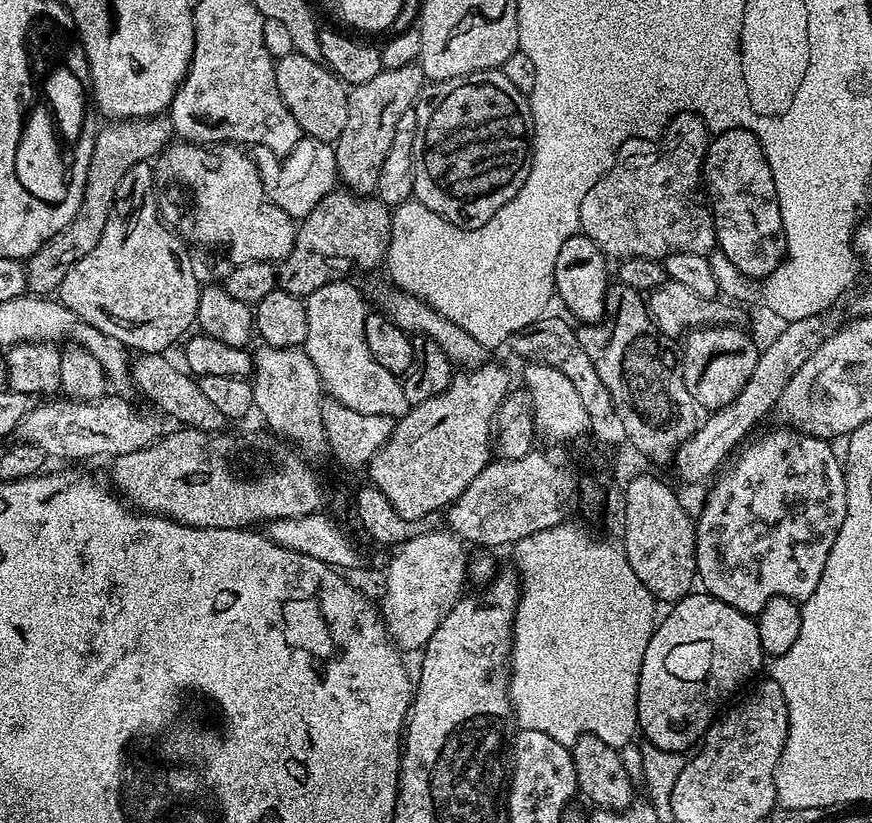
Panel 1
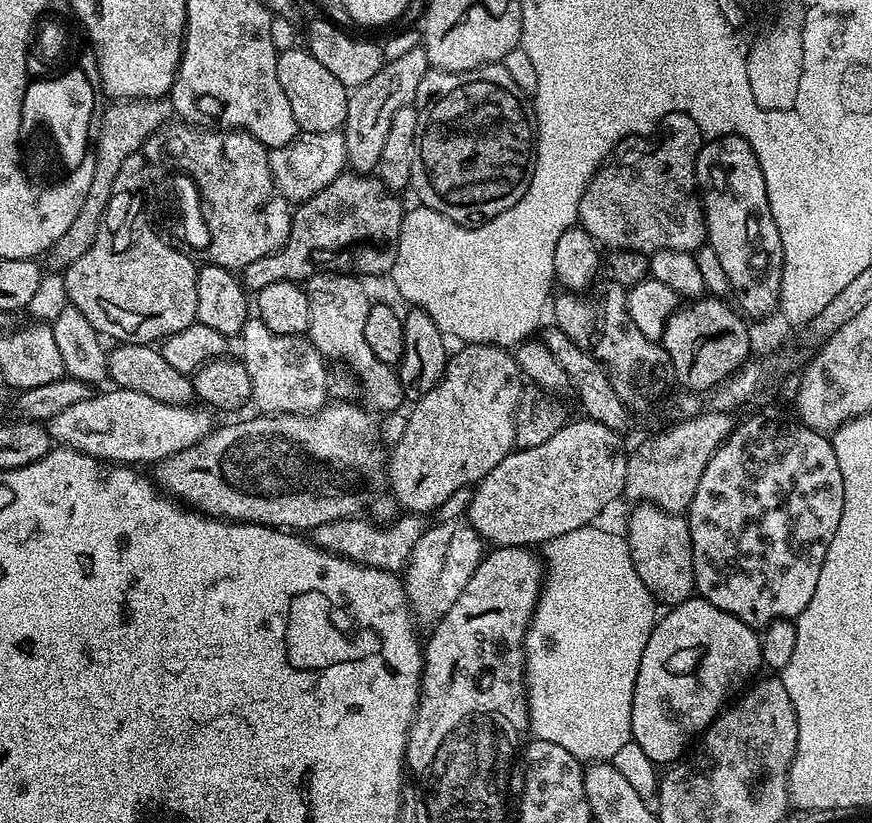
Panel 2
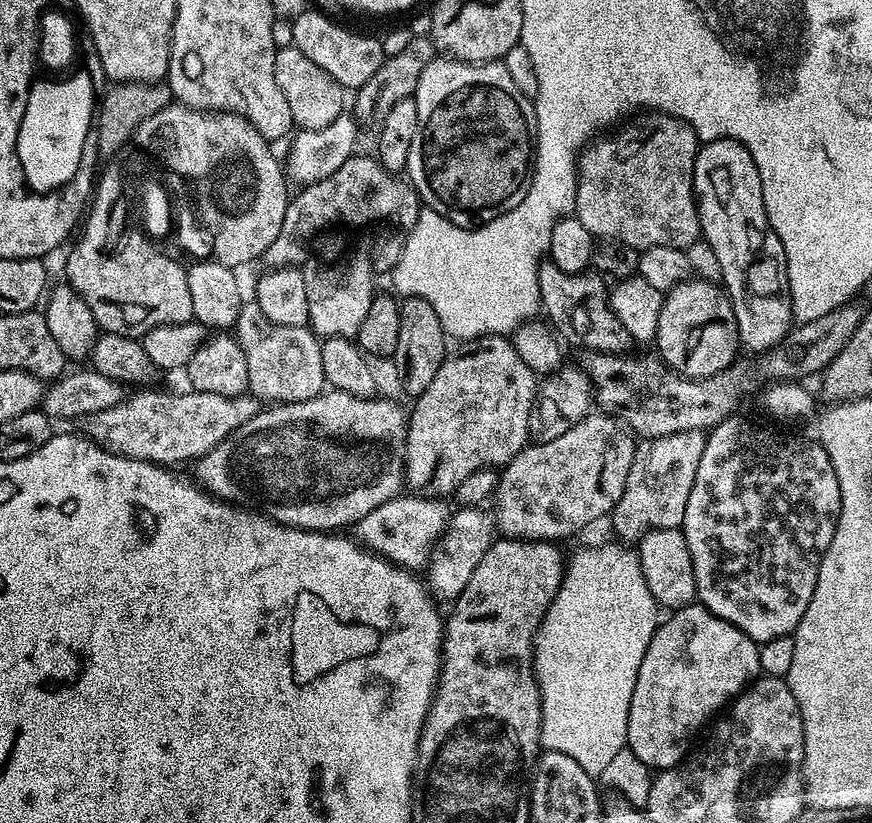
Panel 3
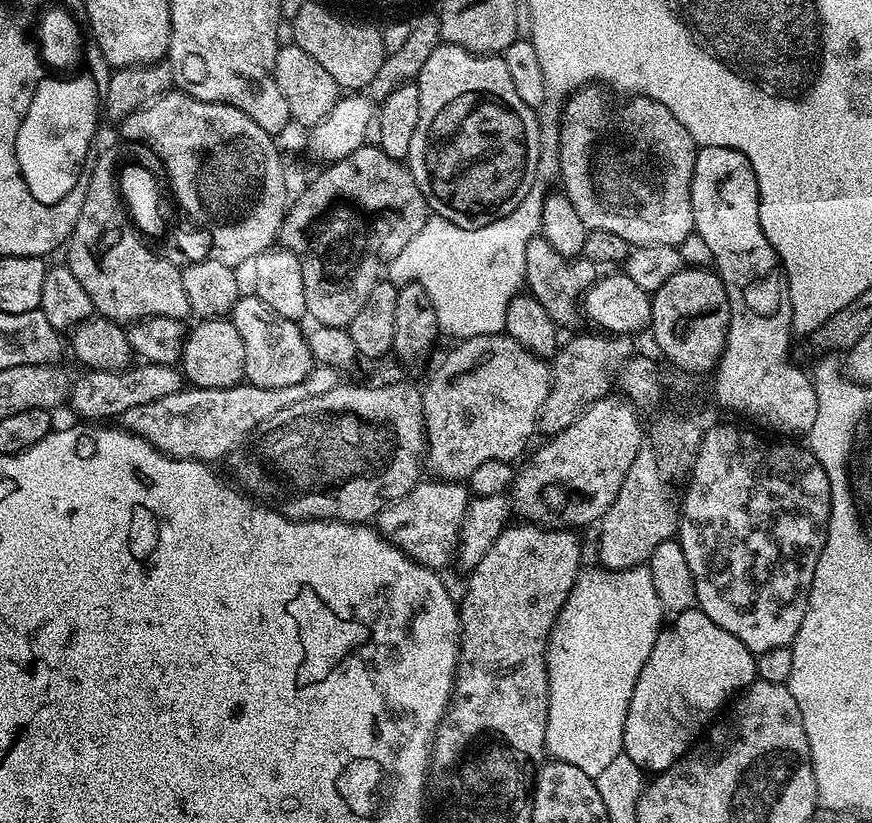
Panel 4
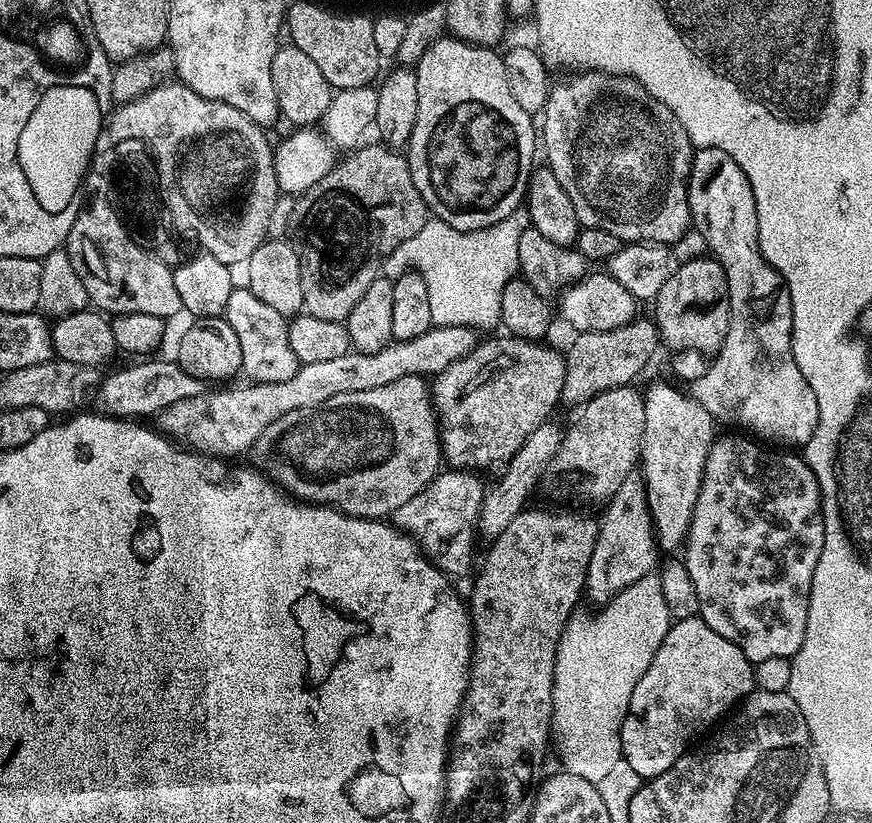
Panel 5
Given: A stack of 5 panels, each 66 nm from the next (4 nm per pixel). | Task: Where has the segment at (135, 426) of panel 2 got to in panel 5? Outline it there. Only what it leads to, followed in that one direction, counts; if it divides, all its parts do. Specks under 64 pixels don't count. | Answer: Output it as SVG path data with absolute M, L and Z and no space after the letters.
M437 324L426 334L418 334L418 338L398 340L386 346L386 350L378 350L378 354L362 354L355 350L348 351L344 356L318 361L311 359L301 363L294 378L286 378L286 382L273 384L258 384L255 382L245 384L242 388L232 388L222 392L205 394L198 398L190 398L186 402L176 402L166 410L158 413L159 431L165 436L187 446L195 451L221 458L234 458L238 452L244 452L255 445L256 440L274 422L291 412L303 412L309 408L317 408L322 402L334 398L334 394L350 394L354 390L374 390L374 386L386 386L390 382L398 382L398 378L407 376L422 376L435 378L442 370L446 370L454 362L466 358L476 349L478 343L477 329L466 326L442 326Z

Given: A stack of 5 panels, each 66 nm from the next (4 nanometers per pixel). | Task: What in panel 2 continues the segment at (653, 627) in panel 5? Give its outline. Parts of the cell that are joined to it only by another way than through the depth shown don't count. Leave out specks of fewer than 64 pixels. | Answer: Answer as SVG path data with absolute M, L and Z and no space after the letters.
M596 527L570 530L570 534L542 545L544 583L524 639L524 683L531 735L570 750L581 762L610 762L632 739L634 682L642 650L646 650L658 619L657 601L638 578L638 570L634 570L627 539L621 533L619 536Z

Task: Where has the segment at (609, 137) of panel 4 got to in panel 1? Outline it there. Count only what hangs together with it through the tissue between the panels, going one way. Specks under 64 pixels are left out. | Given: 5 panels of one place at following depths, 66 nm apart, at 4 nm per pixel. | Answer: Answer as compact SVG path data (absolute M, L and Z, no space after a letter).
M679 112L667 121L664 130L661 140L627 140L616 151L617 161L611 170L598 182L594 182L594 186L590 186L590 194L582 198L580 232L591 238L603 250L605 257L616 256L617 261L622 261L641 256L663 261L671 252L708 254L716 248L712 213L701 193L700 196L696 193L702 188L704 155L710 139L708 128L695 112Z

